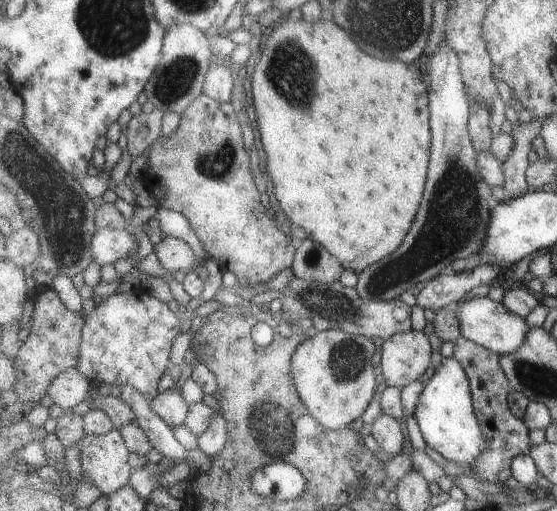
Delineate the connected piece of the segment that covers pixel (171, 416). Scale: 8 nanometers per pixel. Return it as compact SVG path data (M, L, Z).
M171 387L152 401L153 409L161 415L171 427L177 428L185 424L188 418L190 405L185 401L183 391Z

